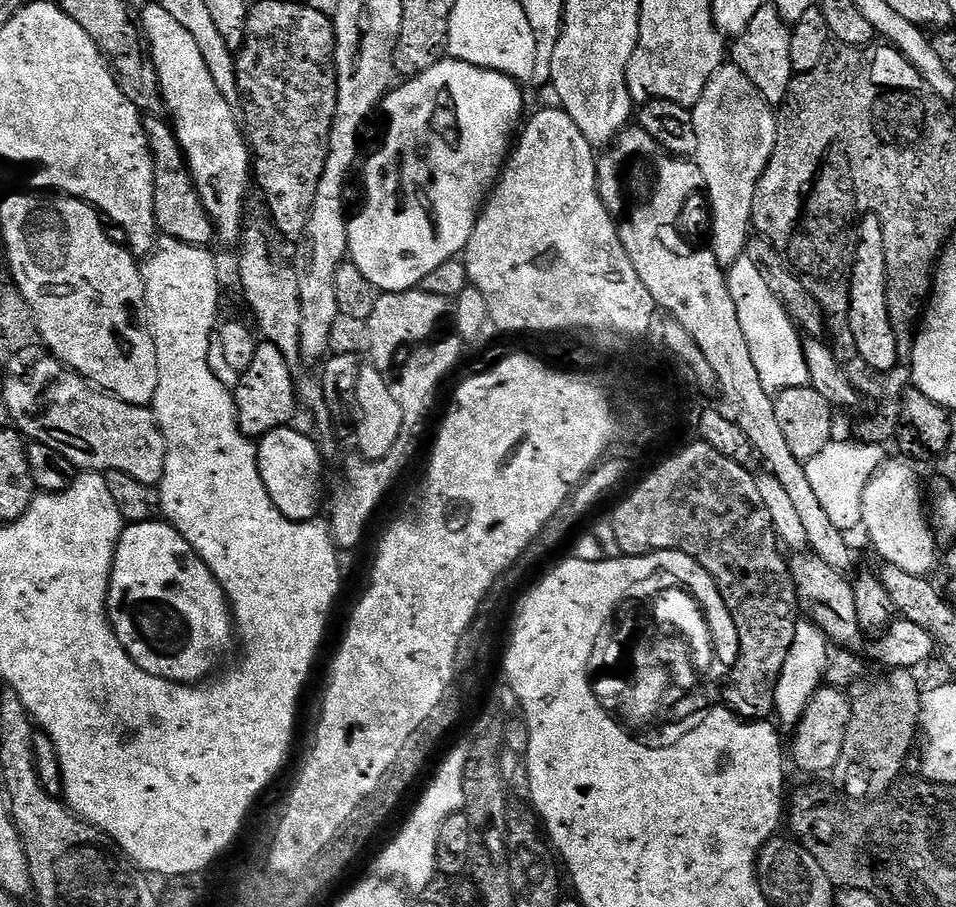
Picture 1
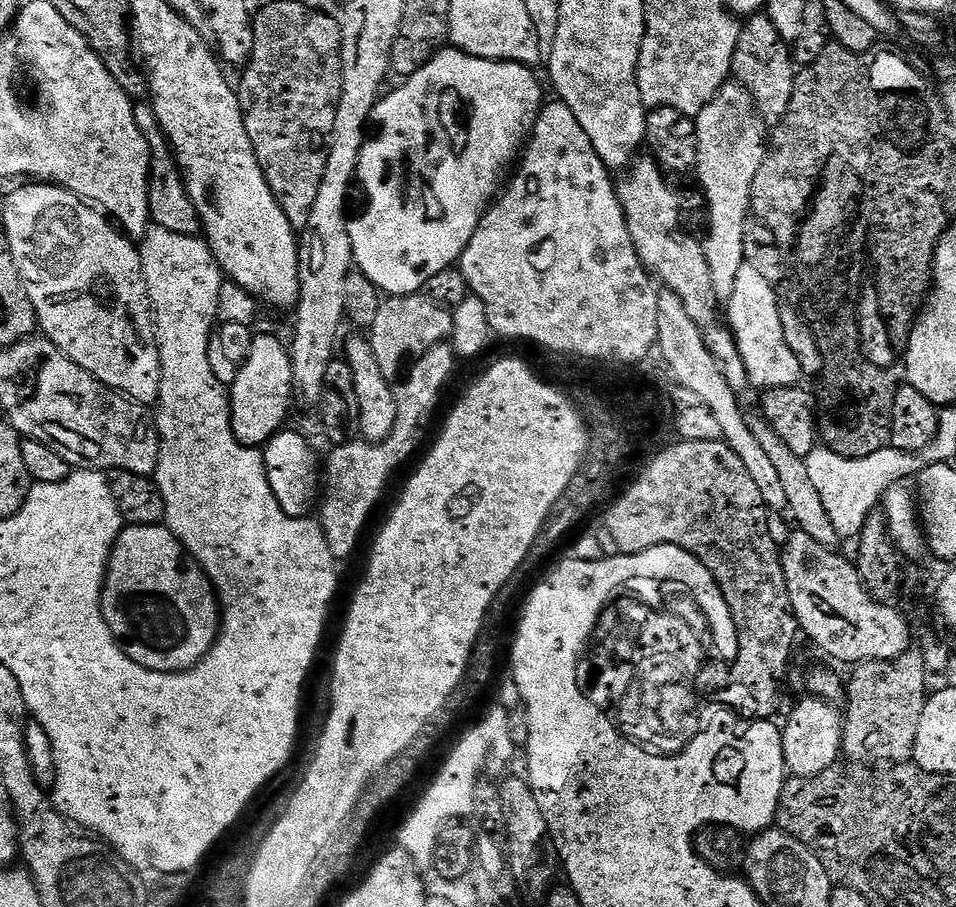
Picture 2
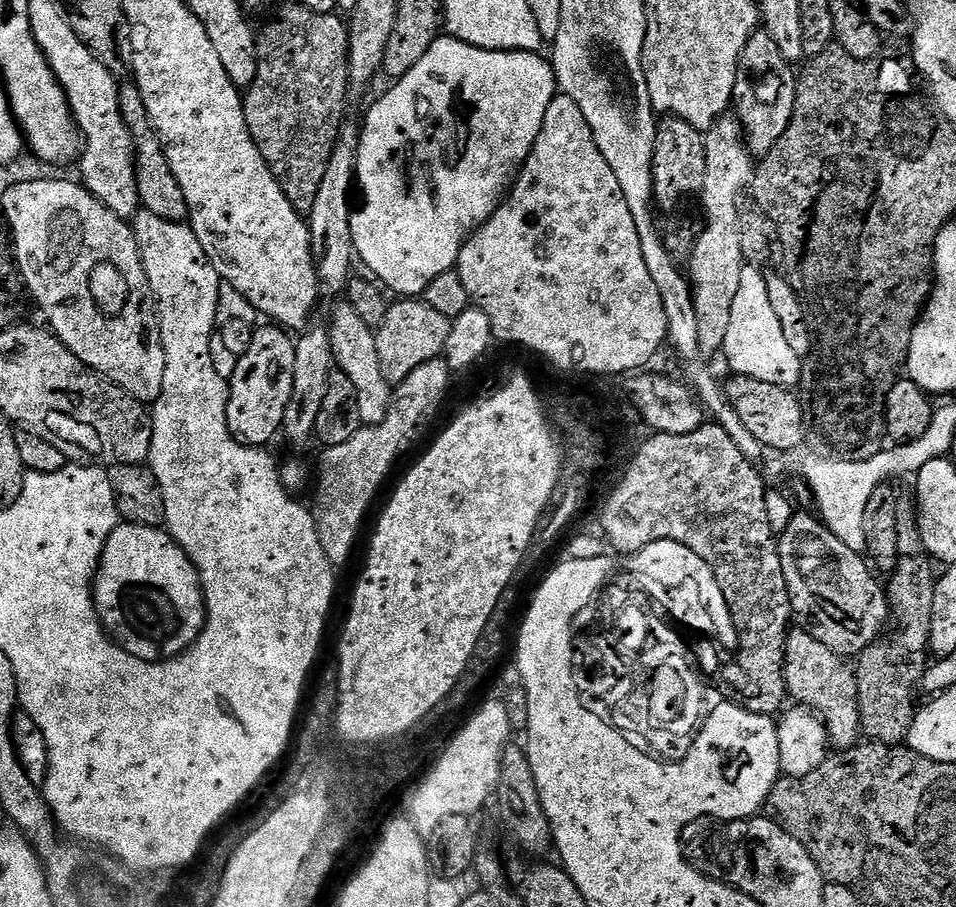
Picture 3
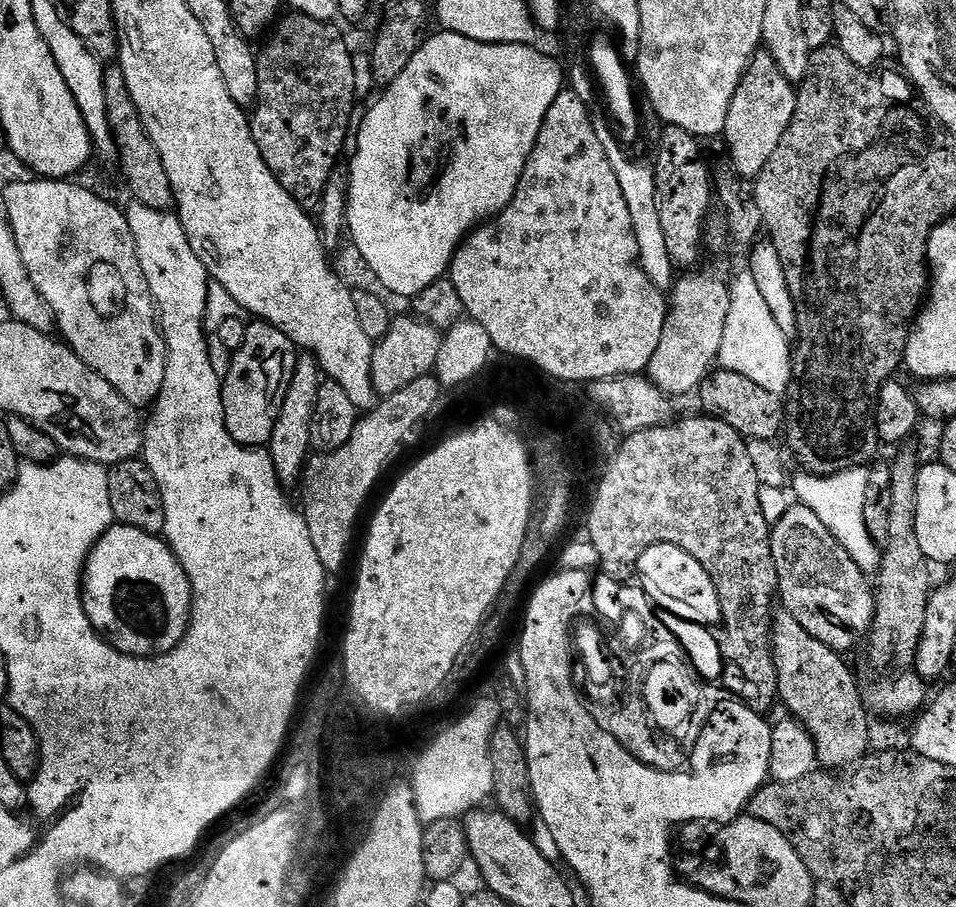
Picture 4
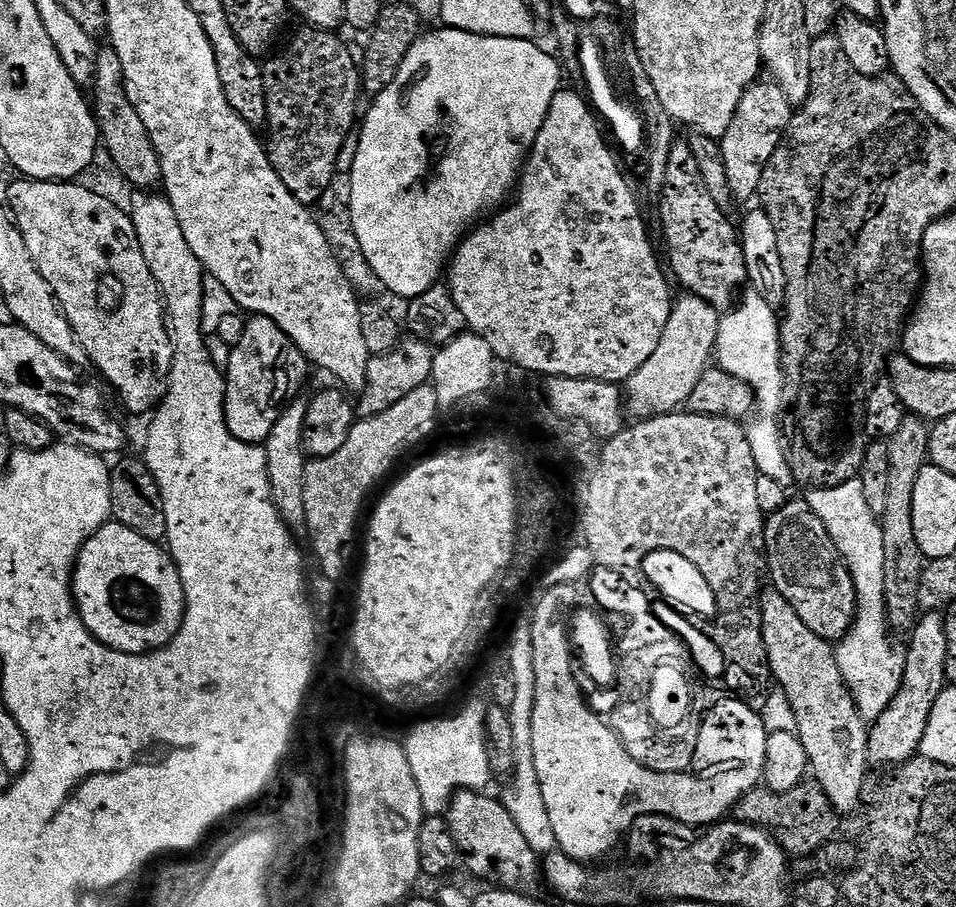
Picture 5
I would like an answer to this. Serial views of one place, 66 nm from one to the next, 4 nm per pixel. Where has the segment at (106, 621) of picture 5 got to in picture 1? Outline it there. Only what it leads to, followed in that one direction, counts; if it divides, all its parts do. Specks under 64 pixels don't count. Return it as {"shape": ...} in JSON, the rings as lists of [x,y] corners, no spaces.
{"shape":[[[160,518],[147,520],[141,524],[128,524],[125,527],[120,541],[117,542],[117,550],[113,558],[112,577],[108,583],[106,611],[108,613],[108,621],[112,623],[112,629],[118,638],[118,642],[122,642],[126,654],[130,654],[130,658],[134,663],[142,670],[146,670],[146,674],[154,674],[158,678],[174,680],[178,684],[191,684],[195,686],[207,681],[217,671],[216,656],[230,651],[231,648],[233,651],[234,648],[234,621],[232,618],[232,609],[228,606],[228,595],[222,590],[218,578],[214,578],[210,566],[206,566],[206,562],[202,562],[200,555],[192,549],[190,542],[178,530],[173,528],[172,525]]]}

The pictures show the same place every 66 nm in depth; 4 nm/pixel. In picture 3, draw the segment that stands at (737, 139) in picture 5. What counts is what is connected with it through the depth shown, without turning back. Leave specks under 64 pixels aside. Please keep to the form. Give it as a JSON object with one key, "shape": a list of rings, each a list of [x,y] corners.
{"shape":[[[757,30],[747,40],[739,56],[732,106],[735,117],[740,123],[741,132],[744,134],[749,155],[754,158],[763,158],[773,149],[778,139],[785,133],[790,118],[793,117],[797,77],[781,52],[783,52],[781,45],[774,42],[768,32]]]}

